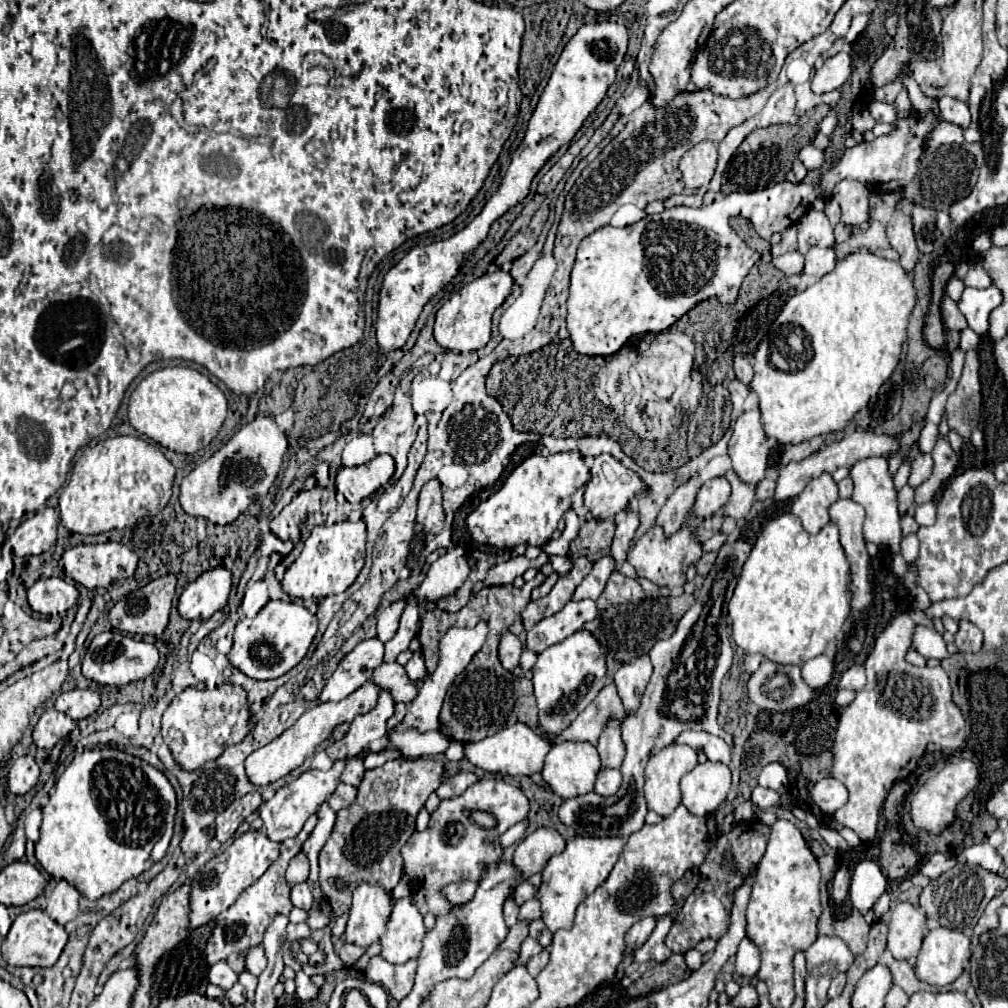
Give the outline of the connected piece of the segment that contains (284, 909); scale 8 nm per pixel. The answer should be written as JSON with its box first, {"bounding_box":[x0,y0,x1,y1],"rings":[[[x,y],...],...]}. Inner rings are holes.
{"bounding_box":[206,814,318,974],"rings":[[[312,814],[304,828],[300,830],[300,834],[296,834],[294,838],[288,838],[284,840],[282,844],[282,854],[276,862],[270,864],[270,868],[250,886],[246,888],[238,900],[226,910],[222,912],[218,918],[216,918],[216,926],[212,930],[212,936],[208,938],[208,946],[206,946],[206,956],[208,956],[208,964],[216,964],[220,960],[224,960],[234,972],[242,974],[246,970],[246,962],[244,962],[244,956],[246,956],[246,950],[252,948],[252,946],[258,946],[262,942],[262,936],[264,936],[264,930],[268,928],[268,924],[274,920],[274,916],[278,914],[284,914],[288,916],[290,910],[292,910],[292,902],[290,902],[290,888],[286,884],[286,878],[284,878],[284,872],[288,868],[288,862],[302,850],[302,844],[306,842],[306,838],[312,834],[314,826],[318,822],[318,816]]]}

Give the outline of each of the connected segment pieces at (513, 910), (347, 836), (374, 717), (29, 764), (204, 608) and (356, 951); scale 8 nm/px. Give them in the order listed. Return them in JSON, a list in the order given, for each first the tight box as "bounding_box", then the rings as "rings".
[{"bounding_box":[504,894,518,928],"rings":[[[510,894],[504,902],[504,922],[508,928],[512,928],[518,922],[518,904],[514,902],[514,894]]]},{"bounding_box":[320,758,442,916],"rings":[[[402,758],[366,770],[356,800],[336,812],[336,824],[320,850],[320,886],[336,916],[350,910],[352,892],[360,878],[374,878],[386,892],[398,884],[402,876],[400,848],[416,830],[416,816],[426,798],[438,788],[440,778],[442,762],[426,758]]]},{"bounding_box":[326,692,394,760],"rings":[[[380,692],[376,708],[364,716],[354,718],[348,734],[326,748],[328,758],[338,760],[346,756],[356,756],[364,748],[372,748],[374,752],[384,750],[388,746],[386,722],[392,714],[394,714],[394,700],[390,692]]]},{"bounding_box":[8,756,40,794],"rings":[[[22,756],[14,760],[8,772],[8,790],[12,794],[26,794],[30,792],[40,776],[40,768],[32,756]]]},{"bounding_box":[178,566,232,620],"rings":[[[216,566],[208,572],[202,572],[182,592],[178,600],[180,616],[188,620],[210,618],[214,612],[226,606],[230,586],[232,586],[232,572],[228,568]]]},{"bounding_box":[338,944,364,966],"rings":[[[344,944],[342,948],[340,948],[340,952],[338,952],[338,956],[340,956],[340,960],[348,966],[352,966],[360,956],[364,954],[364,948],[358,948],[356,944]]]}]

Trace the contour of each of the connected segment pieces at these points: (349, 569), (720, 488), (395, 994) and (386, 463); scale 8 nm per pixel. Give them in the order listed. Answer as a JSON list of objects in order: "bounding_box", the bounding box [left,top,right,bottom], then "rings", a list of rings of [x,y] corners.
[{"bounding_box":[282,522,366,598],"rings":[[[338,522],[332,526],[316,526],[310,538],[304,542],[300,556],[288,566],[282,590],[290,598],[324,598],[328,594],[344,592],[360,574],[366,556],[366,524],[358,522]]]},{"bounding_box":[692,478,730,518],"rings":[[[712,478],[702,484],[702,488],[696,494],[696,504],[692,508],[694,518],[710,518],[716,512],[722,510],[722,506],[730,498],[730,484],[726,478]]]},{"bounding_box":[366,956,416,1000],"rings":[[[374,956],[366,968],[366,978],[380,984],[392,998],[402,1000],[410,994],[410,988],[414,986],[414,972],[416,960],[396,966],[386,962],[382,956]]]},{"bounding_box":[336,454,394,504],"rings":[[[388,454],[376,456],[368,464],[354,468],[340,468],[336,476],[336,490],[352,504],[364,500],[382,488],[394,474],[394,460]]]}]

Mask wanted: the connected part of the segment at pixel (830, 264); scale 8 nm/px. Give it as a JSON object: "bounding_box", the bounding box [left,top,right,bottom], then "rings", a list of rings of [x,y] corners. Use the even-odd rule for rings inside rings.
{"bounding_box":[804,248,838,278],"rings":[[[810,248],[806,252],[806,266],[804,266],[804,274],[808,276],[816,276],[822,278],[824,274],[832,272],[836,266],[838,258],[834,248]]]}

